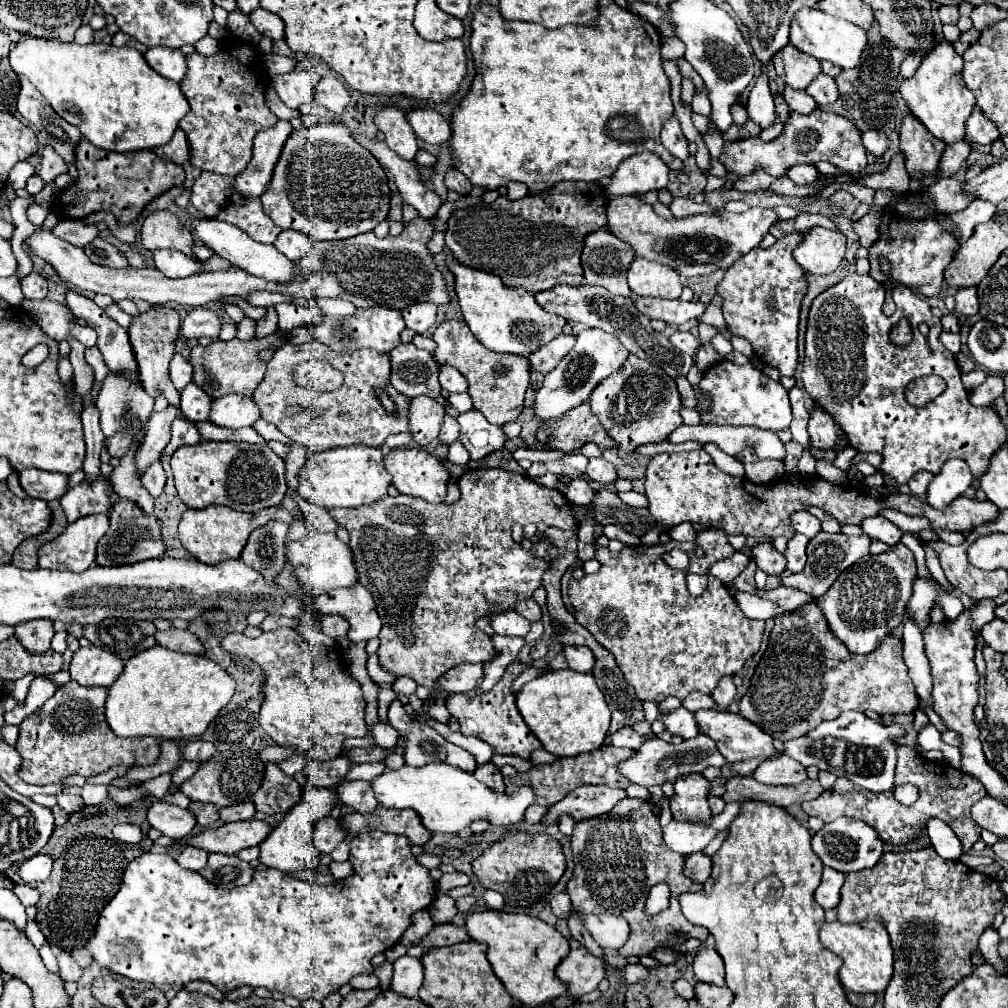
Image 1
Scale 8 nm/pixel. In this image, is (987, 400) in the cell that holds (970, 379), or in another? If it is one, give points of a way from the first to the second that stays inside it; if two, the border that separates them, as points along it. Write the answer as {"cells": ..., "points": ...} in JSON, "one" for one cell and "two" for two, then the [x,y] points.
{"cells":"two","points":[[969,393],[971,393],[975,388],[977,388],[977,386],[983,384],[983,382],[987,379],[988,373]]}

